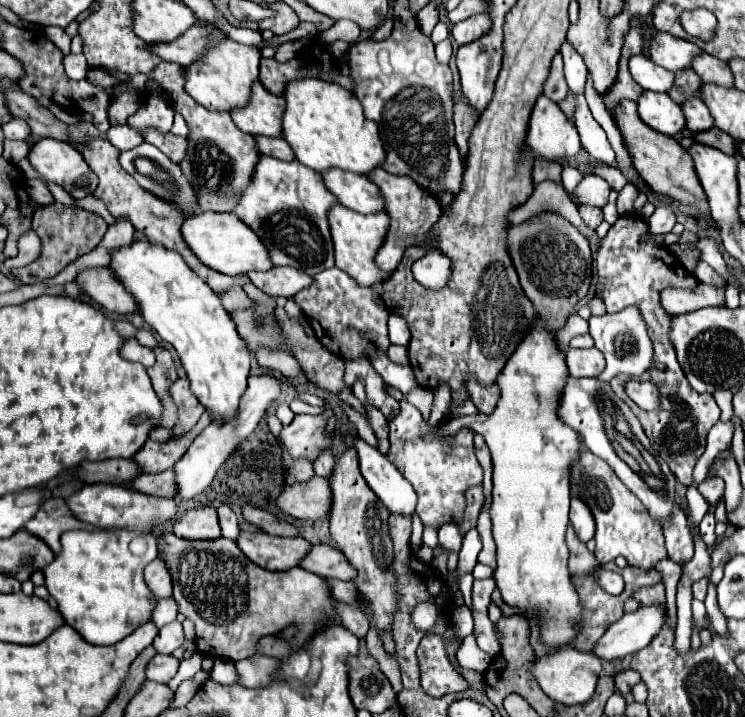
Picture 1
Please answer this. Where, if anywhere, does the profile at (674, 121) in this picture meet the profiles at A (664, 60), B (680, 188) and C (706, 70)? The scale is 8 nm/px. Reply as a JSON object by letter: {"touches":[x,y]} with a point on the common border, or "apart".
{"A":"apart","B":{"touches":[647,124]},"C":"apart"}

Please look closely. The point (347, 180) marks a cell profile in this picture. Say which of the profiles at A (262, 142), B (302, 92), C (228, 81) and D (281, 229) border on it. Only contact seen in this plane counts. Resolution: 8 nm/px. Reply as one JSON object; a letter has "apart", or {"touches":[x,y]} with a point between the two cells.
{"A":"apart","B":{"touches":[345,170]},"C":"apart","D":{"touches":[327,188]}}

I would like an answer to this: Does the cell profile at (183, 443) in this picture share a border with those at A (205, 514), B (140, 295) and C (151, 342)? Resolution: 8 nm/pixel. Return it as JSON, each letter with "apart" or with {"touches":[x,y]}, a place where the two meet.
{"A":"apart","B":{"touches":[210,413]},"C":"apart"}

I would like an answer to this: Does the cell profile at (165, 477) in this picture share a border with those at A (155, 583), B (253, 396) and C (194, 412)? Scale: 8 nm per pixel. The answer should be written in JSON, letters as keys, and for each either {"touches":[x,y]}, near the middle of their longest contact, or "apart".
{"A":"apart","B":{"touches":[173,482]},"C":"apart"}

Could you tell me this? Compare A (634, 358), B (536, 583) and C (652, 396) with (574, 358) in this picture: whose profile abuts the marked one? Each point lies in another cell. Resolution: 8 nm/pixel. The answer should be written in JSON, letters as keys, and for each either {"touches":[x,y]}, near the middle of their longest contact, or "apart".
{"A":{"touches":[603,356]},"B":{"touches":[566,364]},"C":"apart"}

